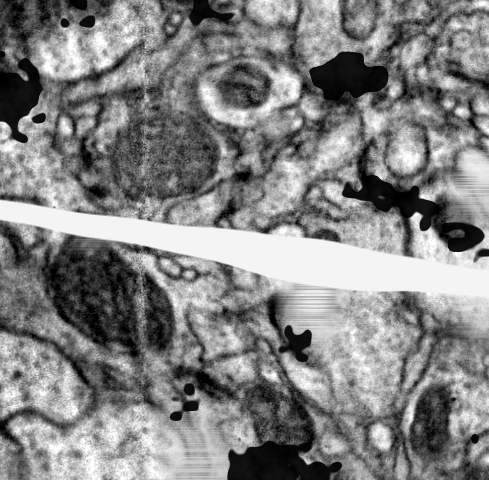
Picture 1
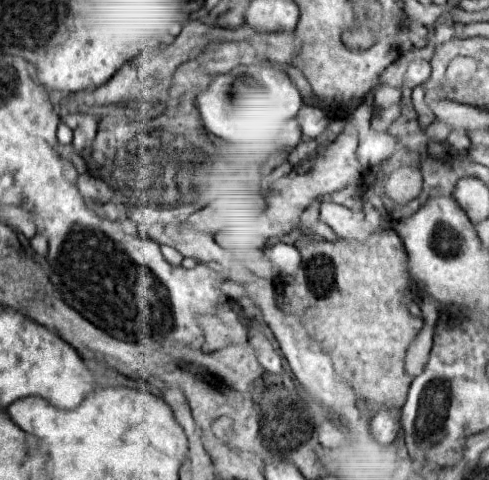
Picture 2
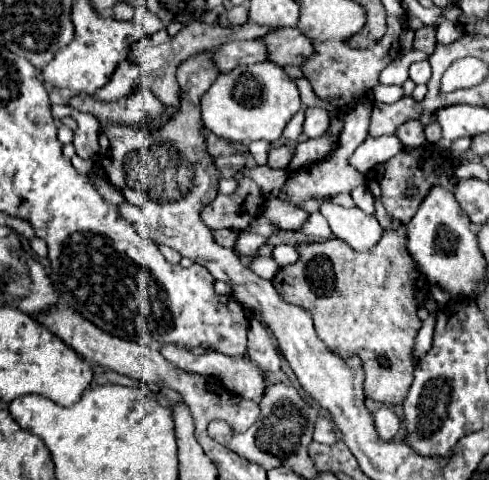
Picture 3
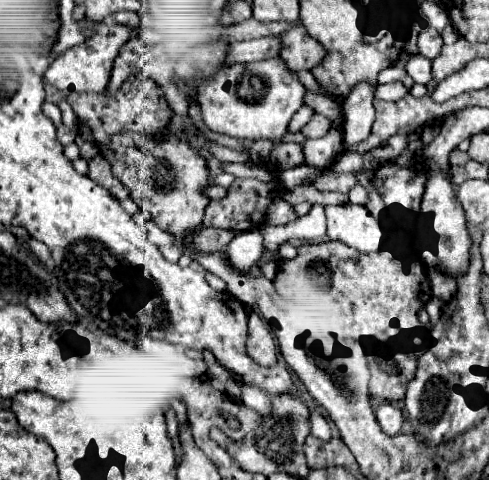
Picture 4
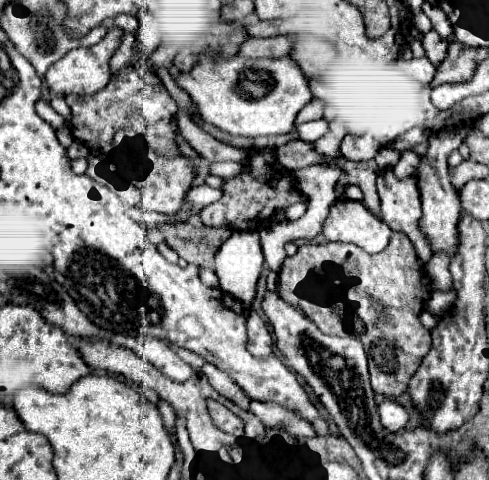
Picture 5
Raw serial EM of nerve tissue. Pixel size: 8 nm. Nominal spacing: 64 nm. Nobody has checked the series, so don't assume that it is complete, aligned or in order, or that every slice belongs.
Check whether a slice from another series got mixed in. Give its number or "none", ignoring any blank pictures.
none

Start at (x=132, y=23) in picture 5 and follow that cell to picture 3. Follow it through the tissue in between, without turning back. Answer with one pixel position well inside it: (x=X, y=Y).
(x=124, y=10)

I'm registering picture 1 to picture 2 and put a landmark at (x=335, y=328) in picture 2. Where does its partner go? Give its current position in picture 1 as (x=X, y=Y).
(x=332, y=343)

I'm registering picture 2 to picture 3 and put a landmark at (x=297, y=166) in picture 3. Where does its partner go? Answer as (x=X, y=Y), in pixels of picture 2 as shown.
(x=297, y=166)

